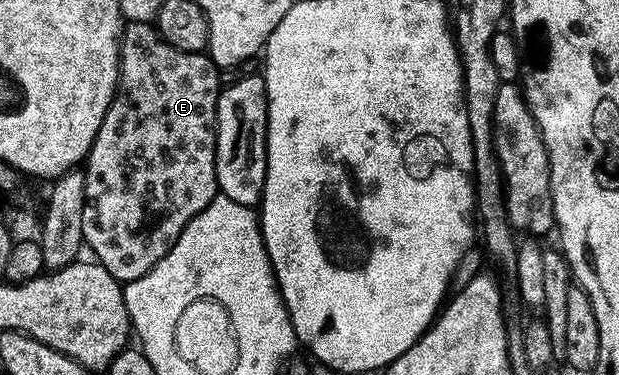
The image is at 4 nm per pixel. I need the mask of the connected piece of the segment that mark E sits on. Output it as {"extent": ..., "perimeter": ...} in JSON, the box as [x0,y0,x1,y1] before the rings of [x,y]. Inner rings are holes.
{"extent":[81,22,220,284],"perimeter":[[[133,22],[127,25],[124,25],[123,33],[121,35],[121,41],[119,43],[119,84],[115,87],[115,99],[109,104],[107,109],[107,115],[105,120],[101,124],[101,128],[97,132],[95,137],[95,142],[91,146],[91,151],[87,154],[85,159],[85,169],[83,170],[83,175],[85,176],[85,196],[87,197],[86,202],[83,203],[83,211],[81,212],[81,232],[83,233],[83,240],[86,246],[86,249],[89,251],[92,250],[94,257],[107,269],[107,271],[114,276],[117,281],[121,284],[126,284],[137,280],[141,276],[145,276],[145,272],[149,272],[153,267],[156,266],[161,259],[169,252],[169,248],[177,240],[179,233],[185,228],[185,224],[189,224],[189,220],[193,220],[193,216],[197,216],[197,212],[201,212],[207,207],[212,200],[215,199],[217,193],[217,183],[215,180],[215,109],[219,103],[219,74],[220,67],[216,66],[214,62],[211,61],[210,57],[206,53],[200,52],[194,54],[193,52],[185,52],[184,50],[178,50],[170,46],[166,40],[160,37],[158,30],[155,29],[154,25],[150,22]]]}

